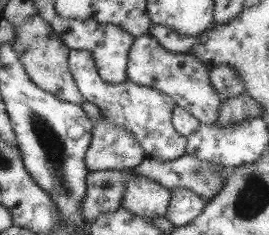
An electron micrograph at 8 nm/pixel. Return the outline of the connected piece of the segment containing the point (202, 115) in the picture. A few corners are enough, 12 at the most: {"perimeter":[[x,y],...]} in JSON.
{"perimeter":[[135,37],[127,80],[171,96],[201,124],[222,97],[193,54]]}

